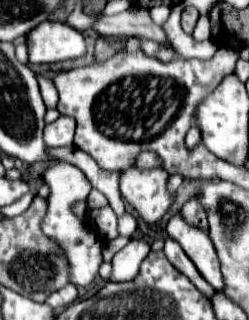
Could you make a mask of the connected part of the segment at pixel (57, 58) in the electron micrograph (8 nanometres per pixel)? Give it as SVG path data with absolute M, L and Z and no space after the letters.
M42 22L28 34L30 64L54 64L86 56L82 32L64 22Z

